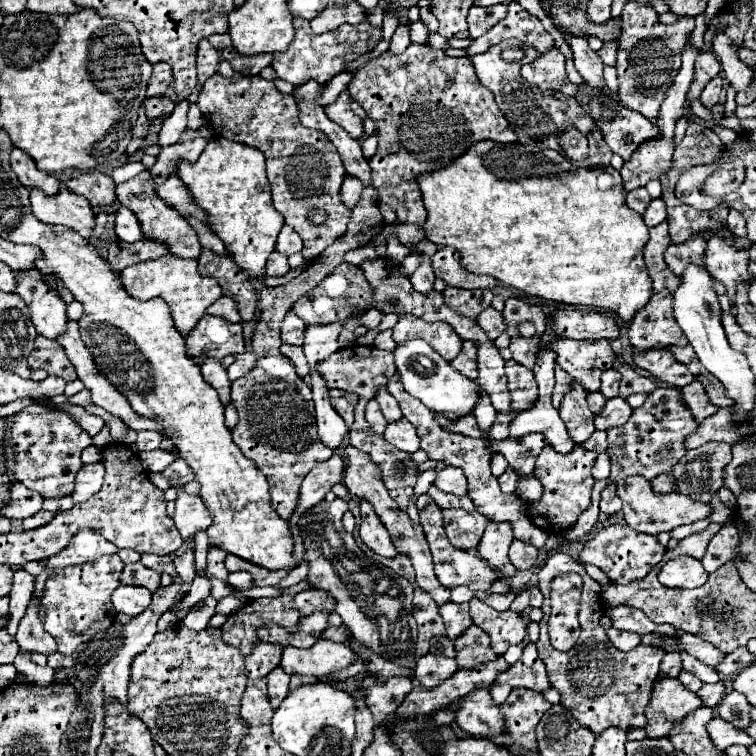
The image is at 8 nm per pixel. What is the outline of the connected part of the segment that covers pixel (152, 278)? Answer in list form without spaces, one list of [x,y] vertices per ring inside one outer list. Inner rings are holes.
[[[174,254],[150,262],[132,264],[124,272],[120,272],[120,280],[124,284],[124,290],[136,300],[162,298],[170,306],[174,326],[182,336],[188,336],[196,326],[196,322],[206,314],[206,308],[222,296],[222,288],[216,282],[216,278],[200,276],[198,260],[184,260],[176,258]]]

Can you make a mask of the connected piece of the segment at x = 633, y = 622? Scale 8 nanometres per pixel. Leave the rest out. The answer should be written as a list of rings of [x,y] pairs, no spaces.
[[[616,606],[612,610],[606,610],[606,614],[612,620],[612,626],[618,630],[628,630],[636,632],[640,636],[648,632],[658,632],[658,634],[676,634],[678,630],[669,624],[656,624],[650,622],[650,619],[636,608],[626,608],[626,606]]]

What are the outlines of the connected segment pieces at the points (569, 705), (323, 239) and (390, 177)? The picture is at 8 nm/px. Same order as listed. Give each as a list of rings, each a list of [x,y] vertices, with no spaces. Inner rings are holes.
[[[564,552],[552,554],[546,564],[538,572],[538,588],[544,594],[544,604],[542,612],[544,618],[540,620],[540,638],[536,642],[538,654],[546,664],[550,684],[562,694],[562,706],[570,710],[570,714],[578,720],[580,726],[588,726],[596,734],[610,726],[618,726],[622,730],[632,730],[632,728],[644,728],[646,716],[644,710],[650,702],[650,692],[652,684],[658,676],[660,662],[664,658],[664,650],[652,648],[652,646],[636,646],[630,652],[620,652],[606,636],[606,630],[600,626],[600,616],[602,616],[602,584],[592,580],[584,566],[576,562],[572,556]],[[564,572],[578,572],[584,578],[584,592],[582,592],[582,602],[580,602],[580,640],[576,642],[574,648],[568,652],[558,652],[552,648],[550,638],[548,638],[548,616],[550,616],[550,606],[548,606],[548,584],[556,574]]]
[[[236,74],[234,78],[222,80],[222,82],[218,82],[214,78],[206,80],[196,104],[198,104],[200,112],[204,114],[204,118],[214,126],[214,132],[218,136],[254,146],[266,156],[266,172],[268,172],[268,180],[272,186],[274,208],[284,216],[286,224],[292,226],[304,240],[302,254],[306,260],[316,258],[326,246],[336,242],[336,238],[344,236],[344,230],[352,216],[352,210],[348,206],[344,206],[344,202],[340,202],[340,186],[346,176],[346,170],[344,170],[342,160],[340,160],[336,148],[332,146],[332,142],[324,134],[320,134],[320,130],[308,130],[300,124],[296,102],[290,94],[278,92],[276,86],[270,80],[264,80],[262,76],[244,78],[242,74]],[[312,210],[324,210],[328,214],[326,222],[322,222],[322,224],[310,222]]]
[[[410,44],[400,56],[384,52],[360,70],[356,70],[348,90],[350,96],[376,122],[378,150],[374,158],[370,158],[372,184],[380,194],[380,202],[388,204],[396,212],[396,222],[390,224],[390,228],[400,224],[422,226],[426,222],[426,208],[422,204],[422,194],[418,186],[420,174],[442,170],[444,166],[460,158],[476,142],[516,142],[516,134],[510,130],[510,124],[498,110],[492,92],[478,82],[476,72],[472,70],[472,60],[468,56],[442,56],[442,50],[434,50],[426,44]]]

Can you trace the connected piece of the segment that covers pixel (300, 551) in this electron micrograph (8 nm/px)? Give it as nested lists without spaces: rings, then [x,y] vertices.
[[[334,454],[332,458],[316,464],[304,478],[302,486],[300,486],[300,496],[298,496],[298,506],[292,512],[292,518],[288,520],[292,538],[294,538],[294,558],[296,562],[302,562],[304,556],[304,540],[302,534],[298,530],[298,520],[312,508],[316,506],[320,500],[324,500],[326,492],[330,492],[330,488],[336,482],[342,482],[344,478],[344,460],[342,456]]]

